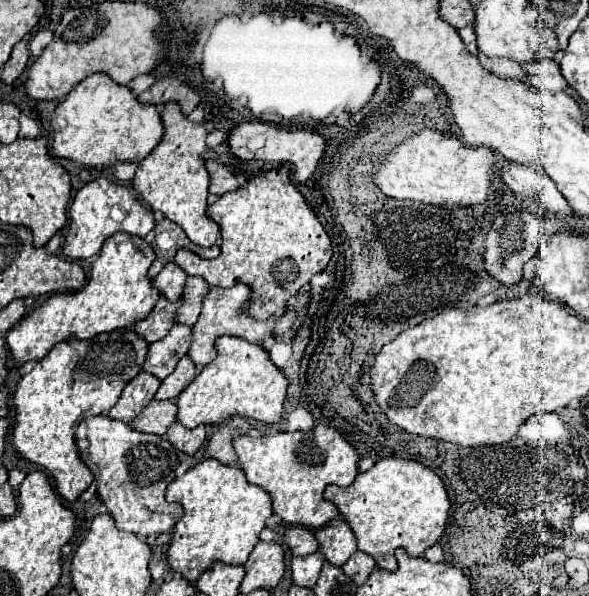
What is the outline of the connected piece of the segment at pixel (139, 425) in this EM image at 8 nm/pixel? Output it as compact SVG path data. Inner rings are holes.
M152 401L138 413L130 425L140 433L154 433L164 435L168 427L176 421L176 403L174 401Z

